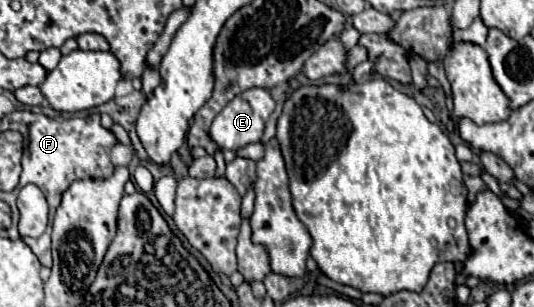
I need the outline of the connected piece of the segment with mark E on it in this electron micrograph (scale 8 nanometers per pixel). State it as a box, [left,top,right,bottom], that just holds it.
[211,87,275,151]

